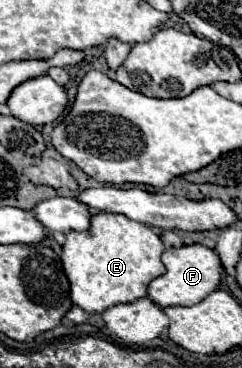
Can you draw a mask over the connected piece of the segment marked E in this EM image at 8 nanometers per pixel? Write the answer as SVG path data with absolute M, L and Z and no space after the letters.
M96 213L92 227L84 233L70 231L62 245L62 265L70 281L70 299L86 313L102 313L118 303L132 303L146 295L152 277L164 275L160 255L162 239L144 223L124 215Z

